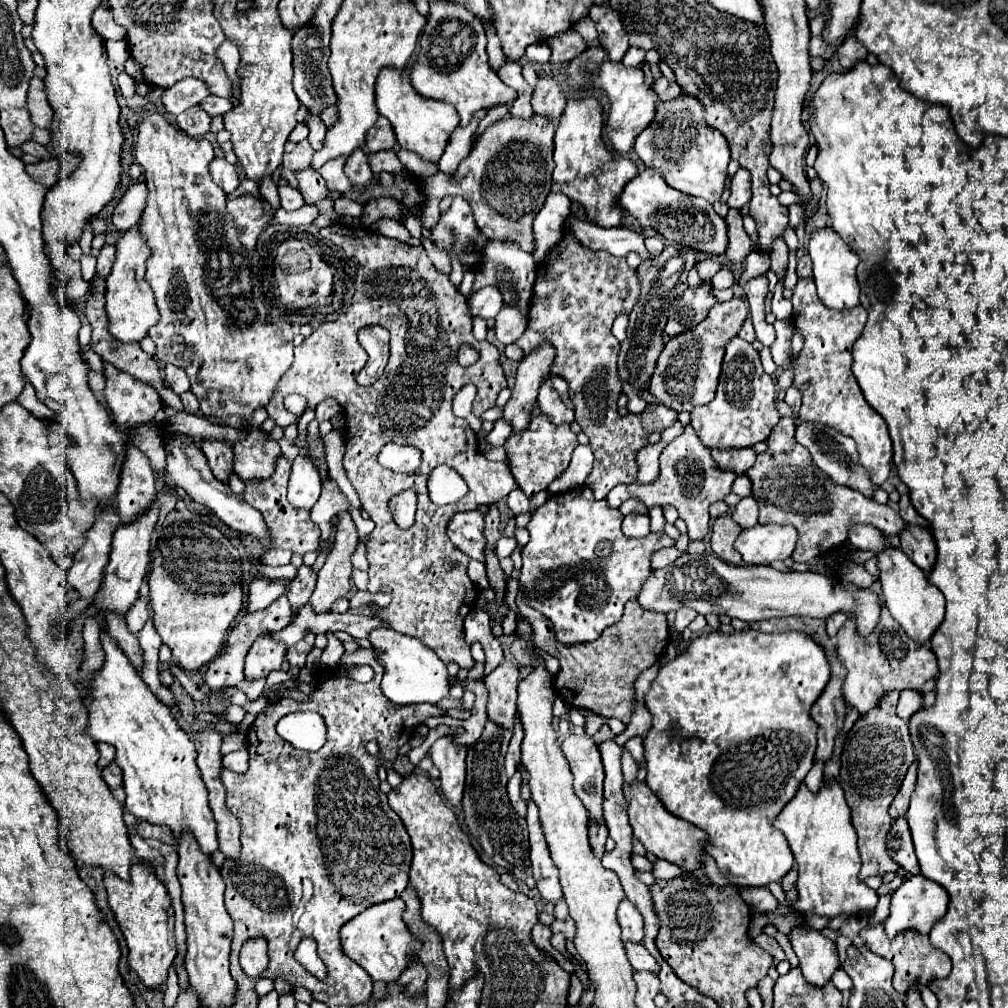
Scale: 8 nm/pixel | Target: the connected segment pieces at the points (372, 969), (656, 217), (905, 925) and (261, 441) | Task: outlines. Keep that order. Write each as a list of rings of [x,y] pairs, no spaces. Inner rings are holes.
[[[396,897],[392,901],[384,901],[362,911],[354,919],[350,919],[340,931],[342,951],[348,957],[352,957],[352,961],[356,961],[374,981],[392,983],[400,977],[400,973],[404,971],[404,967],[408,967],[410,961],[418,961],[416,957],[412,959],[408,955],[418,951],[420,943],[418,939],[414,939],[414,935],[408,931],[406,923],[402,921],[402,911],[404,911],[404,901]]]
[[[644,169],[640,171],[620,193],[620,199],[616,203],[620,209],[624,209],[642,229],[656,229],[662,237],[666,237],[672,243],[680,243],[692,249],[698,249],[702,253],[710,255],[722,255],[726,253],[728,237],[726,237],[726,223],[722,217],[716,215],[712,205],[700,197],[690,197],[686,193],[680,193],[666,185],[660,171]]]
[[[916,875],[916,877],[910,877],[908,881],[904,881],[892,895],[892,905],[890,905],[890,915],[886,919],[886,935],[892,937],[900,931],[906,931],[906,929],[914,929],[914,931],[920,931],[920,933],[930,933],[932,925],[944,915],[948,907],[948,893],[942,885],[922,877],[922,875]]]
[[[246,427],[244,431],[248,435],[234,445],[234,471],[242,481],[266,479],[282,455],[278,441],[268,439],[268,433],[260,427]]]

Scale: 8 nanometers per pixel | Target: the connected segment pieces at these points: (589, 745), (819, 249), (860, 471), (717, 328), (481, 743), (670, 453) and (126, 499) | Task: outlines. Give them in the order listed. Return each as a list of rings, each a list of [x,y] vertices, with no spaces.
[[[570,735],[562,743],[564,757],[568,759],[574,775],[574,793],[584,803],[592,819],[602,819],[602,783],[604,769],[600,749],[592,737]]]
[[[822,227],[814,229],[810,233],[808,241],[808,253],[814,265],[814,281],[818,289],[820,301],[830,307],[830,309],[852,309],[860,305],[858,295],[860,295],[860,285],[856,279],[856,265],[858,265],[858,255],[836,235],[832,227]]]
[[[785,401],[776,403],[776,408],[781,417],[790,417],[796,424],[796,441],[804,447],[810,449],[810,455],[814,459],[814,463],[818,465],[818,469],[822,469],[830,479],[834,479],[840,485],[848,485],[856,491],[860,491],[862,495],[872,497],[874,487],[868,479],[868,473],[864,471],[864,467],[858,463],[858,451],[856,451],[856,443],[852,443],[850,437],[844,437],[842,433],[838,433],[836,429],[824,427],[824,425],[814,425],[814,423],[805,423],[799,416],[794,417],[792,409],[788,407]]]
[[[734,297],[726,303],[716,303],[708,317],[690,331],[674,337],[662,351],[656,371],[650,379],[650,393],[658,397],[666,407],[680,411],[692,411],[698,405],[706,405],[714,399],[720,365],[724,357],[724,345],[736,337],[744,319],[748,317],[746,303],[740,297]]]
[[[488,721],[482,737],[474,745],[468,747],[462,809],[464,809],[468,829],[476,835],[480,847],[496,863],[496,867],[502,871],[508,871],[510,875],[514,875],[518,881],[522,881],[526,887],[532,889],[536,887],[536,883],[534,883],[532,869],[528,863],[530,845],[528,845],[526,821],[516,815],[506,793],[508,777],[504,771],[504,755],[506,755],[510,737],[512,737],[512,731]]]
[[[686,425],[684,433],[676,437],[672,443],[668,443],[668,447],[662,451],[660,475],[652,485],[618,485],[614,491],[610,491],[606,499],[610,507],[620,507],[620,503],[624,503],[630,497],[640,499],[642,503],[646,503],[646,507],[674,505],[680,513],[680,519],[684,519],[688,527],[688,537],[694,541],[694,539],[704,539],[708,535],[708,525],[710,525],[708,507],[730,493],[732,481],[736,477],[738,475],[734,471],[720,471],[720,467],[716,467],[710,449],[704,447],[696,431],[690,425]]]
[[[128,439],[124,469],[122,469],[120,487],[116,493],[116,505],[118,505],[122,523],[136,519],[136,515],[140,515],[156,499],[156,495],[158,495],[156,479],[154,479],[150,461]]]

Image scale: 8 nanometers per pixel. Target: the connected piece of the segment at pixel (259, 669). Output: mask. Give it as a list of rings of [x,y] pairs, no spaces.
[[[264,635],[256,639],[250,653],[246,655],[246,679],[260,679],[268,677],[268,673],[282,669],[286,657],[286,647],[282,643],[276,643],[270,635]]]

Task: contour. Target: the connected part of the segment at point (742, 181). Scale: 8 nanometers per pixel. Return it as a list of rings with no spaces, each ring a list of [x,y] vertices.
[[[738,169],[738,173],[732,177],[730,183],[730,197],[728,197],[728,207],[730,209],[742,209],[744,205],[748,205],[750,201],[750,179],[748,179],[748,171],[746,169]]]

